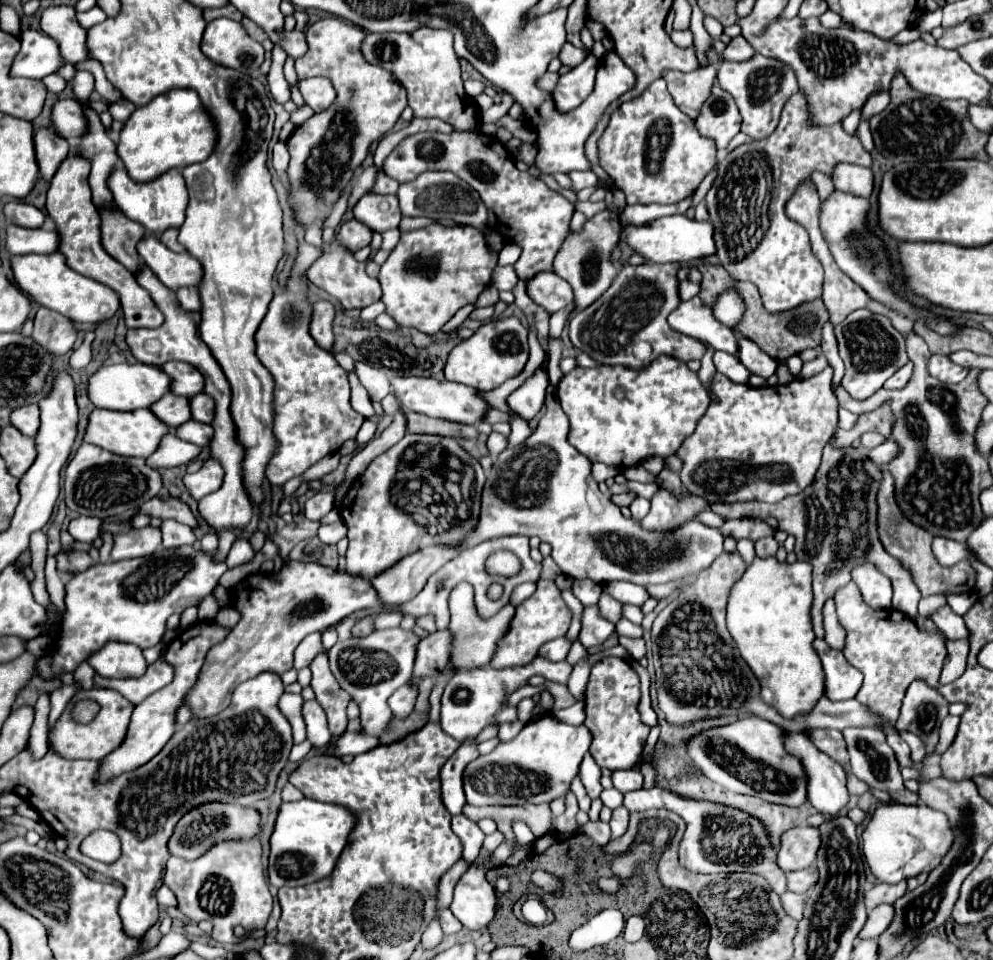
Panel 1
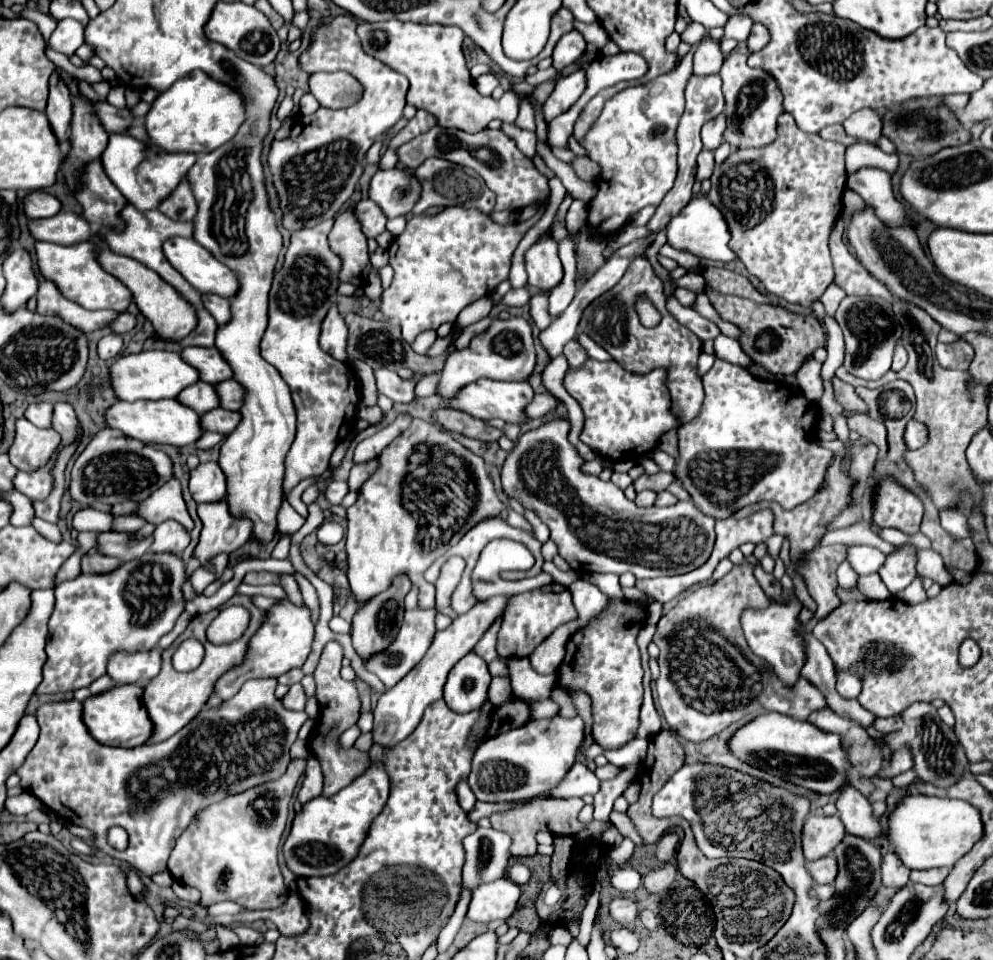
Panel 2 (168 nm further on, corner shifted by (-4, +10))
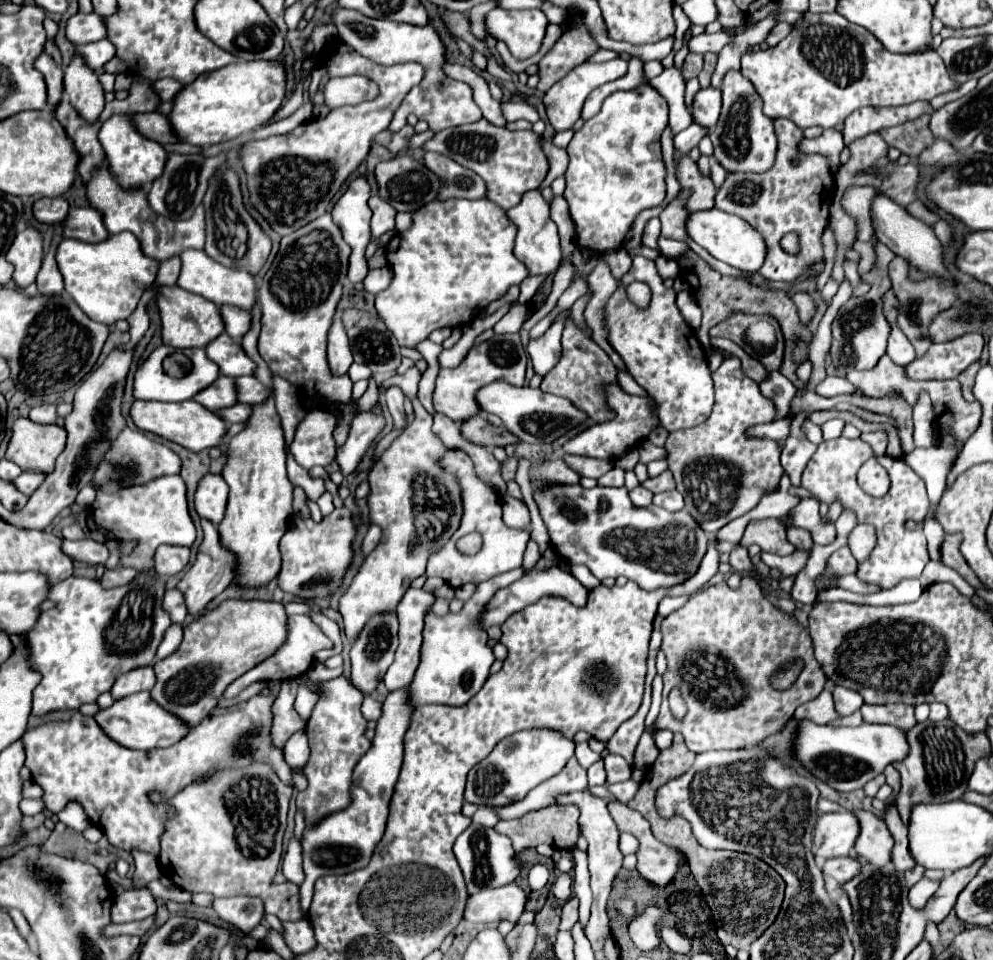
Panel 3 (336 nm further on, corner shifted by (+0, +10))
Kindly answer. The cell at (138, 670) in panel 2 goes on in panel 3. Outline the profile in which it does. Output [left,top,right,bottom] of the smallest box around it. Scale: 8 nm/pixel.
[111,667,155,699]

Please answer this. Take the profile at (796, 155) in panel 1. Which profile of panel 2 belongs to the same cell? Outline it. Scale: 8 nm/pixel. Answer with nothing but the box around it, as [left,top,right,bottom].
[709,113,847,305]

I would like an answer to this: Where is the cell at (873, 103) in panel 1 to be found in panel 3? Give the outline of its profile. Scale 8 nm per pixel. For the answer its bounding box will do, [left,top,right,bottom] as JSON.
[799,127,845,173]

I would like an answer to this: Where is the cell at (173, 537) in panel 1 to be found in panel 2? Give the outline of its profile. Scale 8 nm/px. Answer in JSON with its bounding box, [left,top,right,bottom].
[149,523,189,555]

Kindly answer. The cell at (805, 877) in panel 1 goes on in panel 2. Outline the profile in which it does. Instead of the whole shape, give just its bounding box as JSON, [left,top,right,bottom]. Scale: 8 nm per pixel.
[807,855,837,883]

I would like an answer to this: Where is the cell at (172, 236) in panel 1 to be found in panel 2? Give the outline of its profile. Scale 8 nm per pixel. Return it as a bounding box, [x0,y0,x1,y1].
[159,177,197,221]

